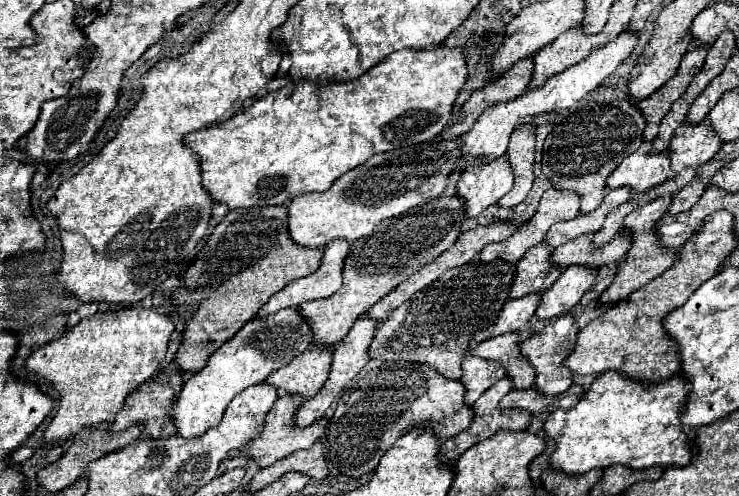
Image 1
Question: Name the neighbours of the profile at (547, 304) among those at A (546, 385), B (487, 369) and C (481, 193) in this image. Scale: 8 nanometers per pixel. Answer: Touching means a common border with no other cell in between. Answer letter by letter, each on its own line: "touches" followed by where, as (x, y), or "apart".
A: touches (558, 317)
B: apart
C: apart

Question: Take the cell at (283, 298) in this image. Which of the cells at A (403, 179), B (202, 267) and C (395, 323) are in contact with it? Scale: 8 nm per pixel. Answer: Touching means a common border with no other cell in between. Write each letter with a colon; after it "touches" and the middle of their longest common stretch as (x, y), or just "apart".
A: touches (336, 239)
B: touches (290, 281)
C: apart

